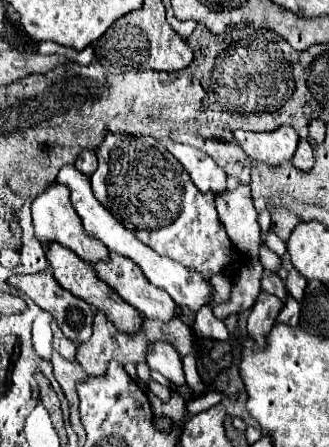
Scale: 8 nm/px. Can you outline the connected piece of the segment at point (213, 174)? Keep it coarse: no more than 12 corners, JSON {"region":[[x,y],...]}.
{"region":[[186,144],[168,150],[198,190],[226,190],[226,172],[206,152]]}

